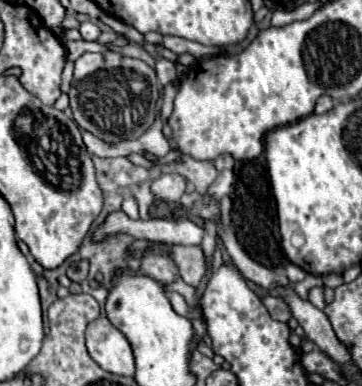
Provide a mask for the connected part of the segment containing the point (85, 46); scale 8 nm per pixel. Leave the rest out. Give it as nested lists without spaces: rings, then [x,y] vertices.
[[[83,39],[78,41],[68,41],[64,44],[67,58],[70,61],[75,62],[83,52],[105,52],[107,47],[99,44],[98,41],[90,42]]]

